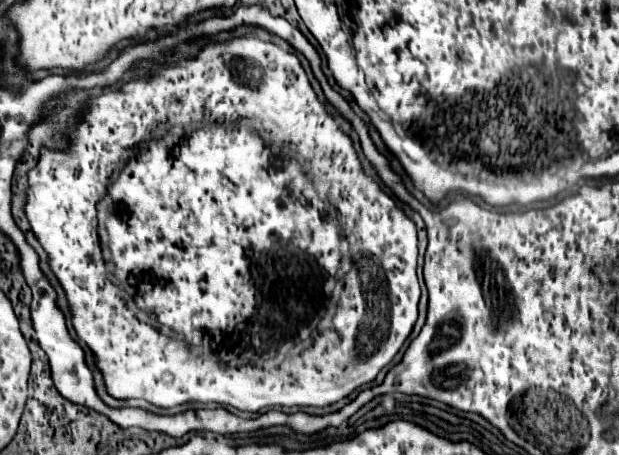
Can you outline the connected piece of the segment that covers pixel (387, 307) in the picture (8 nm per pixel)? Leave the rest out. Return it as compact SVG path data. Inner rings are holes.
M252 33L234 37L228 43L212 41L192 57L184 57L184 59L178 59L176 63L168 63L166 67L160 67L158 71L154 71L150 75L134 77L132 81L124 83L118 91L108 91L96 99L90 99L88 107L84 107L84 111L82 111L78 125L70 127L66 131L66 137L68 137L66 149L60 149L60 151L50 149L50 147L40 149L40 159L38 159L36 167L28 173L24 213L28 217L32 233L36 235L36 239L40 241L42 249L48 255L50 273L56 277L56 281L62 285L62 289L66 293L72 329L76 331L78 339L82 339L88 345L88 349L98 357L98 369L104 377L104 385L106 385L106 391L110 397L120 399L120 401L144 399L150 405L162 407L162 409L172 409L172 407L184 405L184 403L218 403L222 407L236 407L238 411L250 411L250 413L256 413L256 411L266 409L266 407L328 407L328 405L334 405L340 399L348 397L358 387L374 381L376 375L380 373L380 369L386 367L394 359L394 355L400 351L402 343L408 339L408 335L410 335L410 331L418 319L418 301L420 301L420 287L418 287L418 277L416 277L416 257L418 257L416 225L380 189L380 185L370 175L366 175L362 171L358 153L352 145L352 139L336 125L330 111L316 97L298 57L294 53L280 49L272 41L262 41L260 37L256 37ZM144 139L148 139L148 143L152 143L152 147L148 147L148 151L144 147ZM124 147L128 147L128 157L124 157L124 155L120 157L120 151L124 151ZM322 171L324 171L324 179L335 179L331 180L326 201L332 201L332 207L336 207L336 215L340 217L338 219L340 227L336 223L336 217L328 209L328 203L320 199L316 185L312 181L312 177L320 179L318 173L322 173ZM106 197L114 205L114 217L108 217L104 221L106 231L108 231L108 241L106 241L108 257L104 258L106 250L98 245L97 204L102 203ZM342 235L350 241L350 247L354 247L354 251L364 251L364 255L360 255L360 263L352 263L352 271L350 271L350 277L346 277L346 289L342 293L342 299L338 303L338 313L334 317L334 329L325 330L323 334L320 334L324 339L313 339L312 347L308 351L304 351L302 355L286 359L276 371L218 371L218 367L212 367L212 363L208 363L208 359L196 357L192 353L192 351L202 351L208 355L208 351L210 351L210 347L206 347L206 349L202 347L202 331L218 331L218 329L232 329L232 327L236 327L236 329L232 329L230 333L226 331L224 339L220 339L220 343L212 343L212 347L216 347L214 353L218 353L218 357L220 355L222 357L236 357L242 367L252 365L252 367L264 369L264 367L268 367L270 359L284 359L286 355L290 355L292 349L306 343L312 335L316 335L312 331L320 329L320 325L328 313L328 307L332 303L332 293L334 293L332 281L336 281L334 275L340 269L340 259L342 259L342 253L340 253ZM272 247L274 247L274 265L276 267L270 265L272 263L272 255L270 255ZM296 249L302 249L304 253L308 253L314 259L310 259L310 257L306 259L306 255L304 255L304 261L296 261L296 279L292 279L292 265L294 265L292 261L296 259ZM109 263L112 263L114 281L118 281L116 285L124 287L124 291L128 293L128 301L134 303L134 307L140 313L144 313L144 315L152 313L156 317L156 327L148 327L148 323L140 323L140 319L136 319L134 311L128 311L128 307L124 307L124 301L120 299L120 291L116 291L116 285L112 285L108 273ZM140 273L152 273L150 289L148 287L142 289L144 293L152 295L150 307L144 307L144 301L136 301L134 289L128 283L128 277L136 277ZM362 279L370 279L370 287L366 287L366 291L362 287Z

